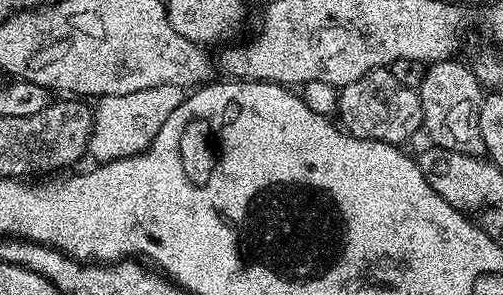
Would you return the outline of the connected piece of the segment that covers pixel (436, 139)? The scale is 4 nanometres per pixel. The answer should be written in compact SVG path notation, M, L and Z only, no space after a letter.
M460 59L431 62L427 66L418 92L424 116L422 129L425 134L428 132L432 145L441 145L443 149L458 151L471 157L485 156L482 123L478 123L478 115L486 89L473 75L471 64L463 65Z

